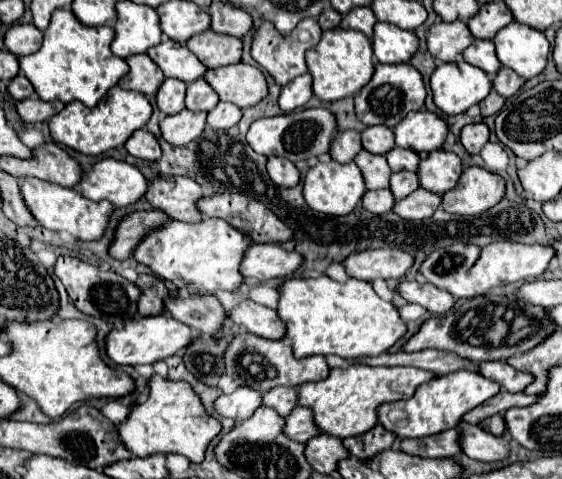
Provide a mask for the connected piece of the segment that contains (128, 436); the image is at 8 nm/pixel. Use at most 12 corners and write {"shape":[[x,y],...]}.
{"shape":[[153,374],[117,424],[133,456],[201,462],[221,424],[187,382]]}

